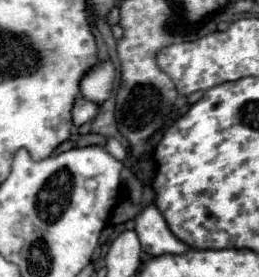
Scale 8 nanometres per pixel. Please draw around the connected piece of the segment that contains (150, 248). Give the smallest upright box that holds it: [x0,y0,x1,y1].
[135,205,191,257]

